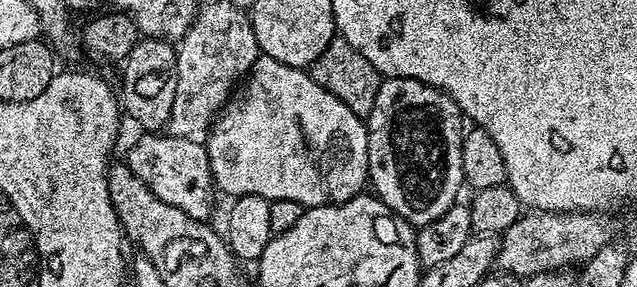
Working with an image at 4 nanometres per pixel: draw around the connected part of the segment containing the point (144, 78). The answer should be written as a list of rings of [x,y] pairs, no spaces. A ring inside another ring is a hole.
[[[144,37],[130,50],[122,66],[124,66],[123,112],[127,116],[129,113],[141,125],[139,127],[141,130],[163,130],[174,107],[176,90],[176,49],[173,42],[159,41],[157,37]]]

